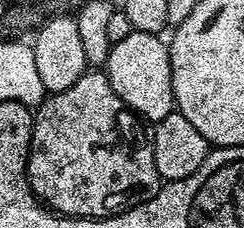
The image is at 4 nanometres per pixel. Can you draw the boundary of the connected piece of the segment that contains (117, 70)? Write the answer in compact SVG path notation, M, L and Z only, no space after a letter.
M132 30L122 41L112 44L108 55L106 74L114 93L144 121L159 121L174 110L172 57L169 44L162 40L160 35Z

